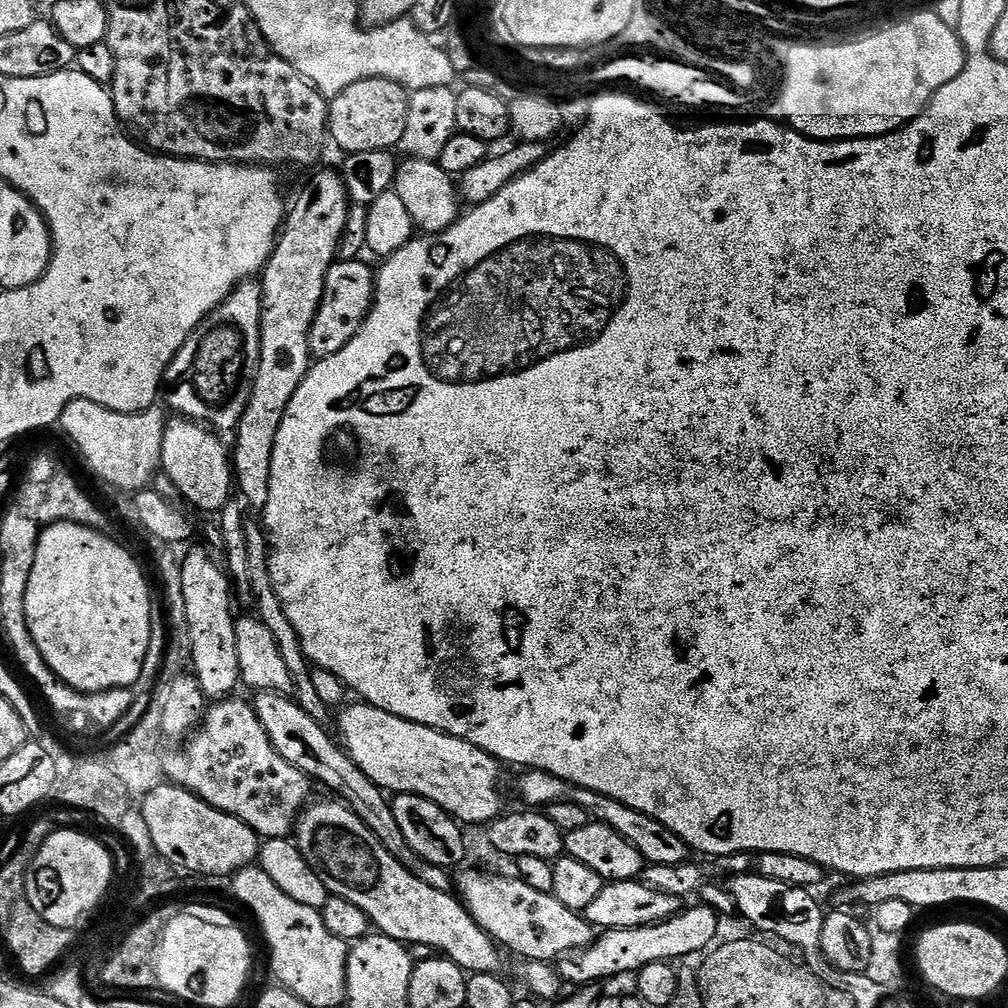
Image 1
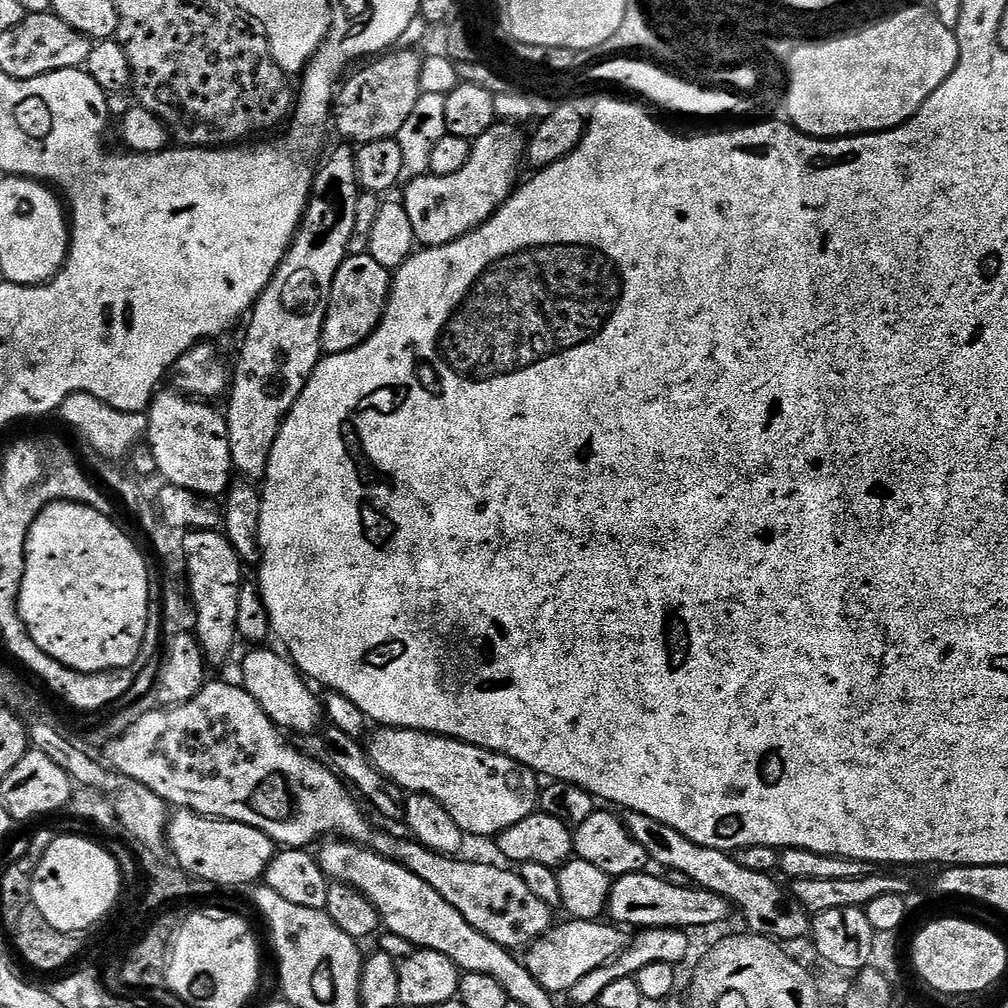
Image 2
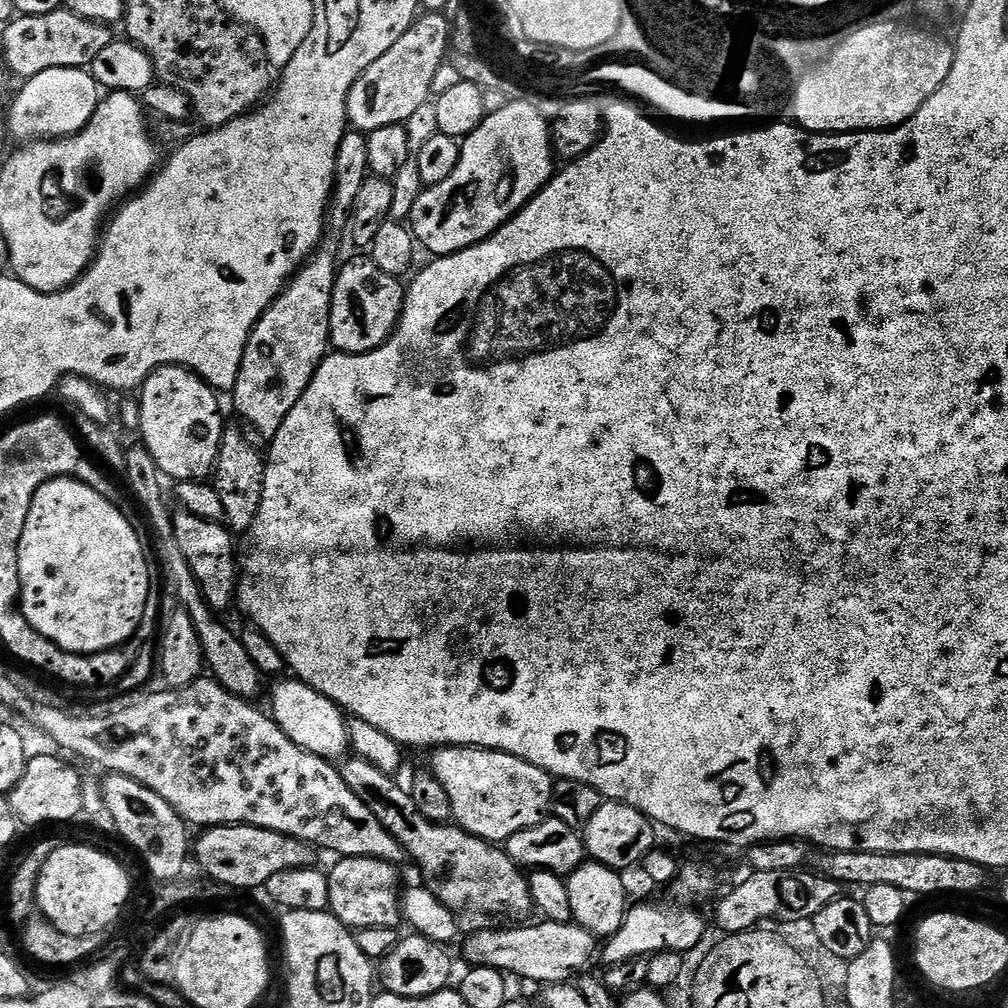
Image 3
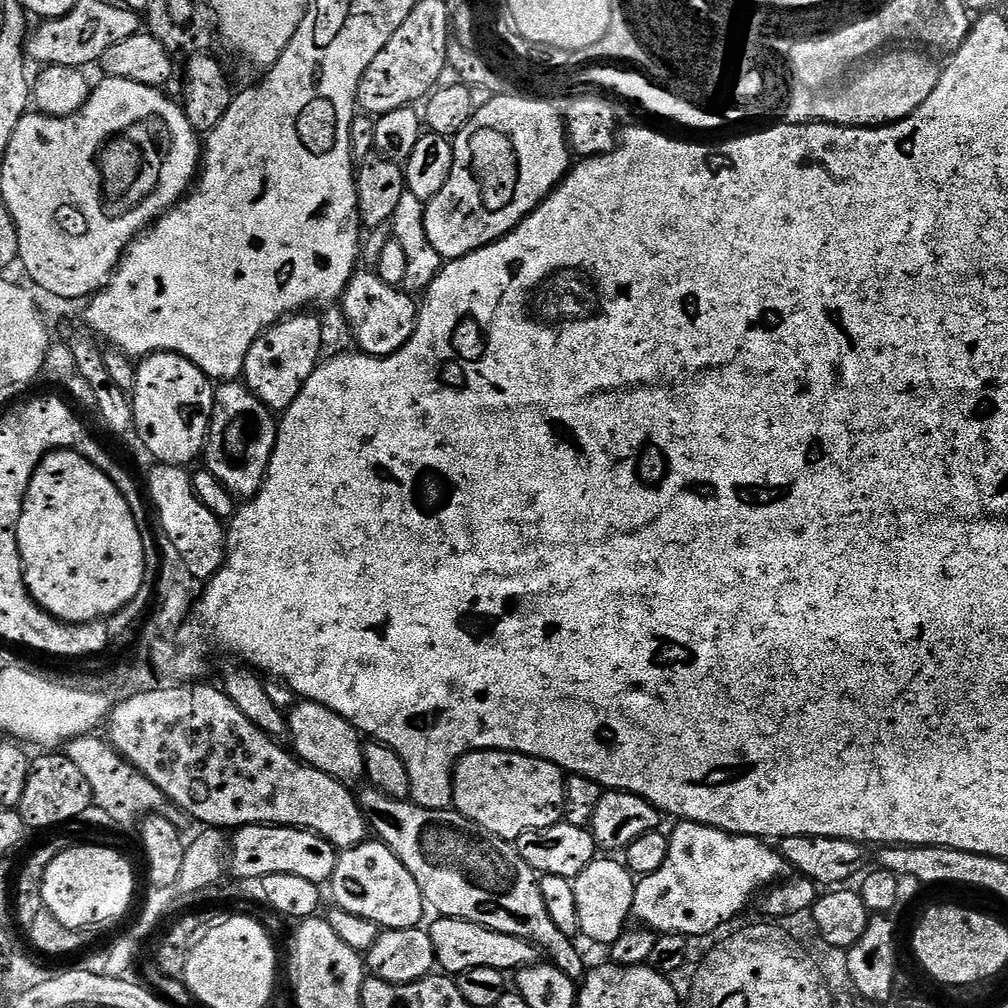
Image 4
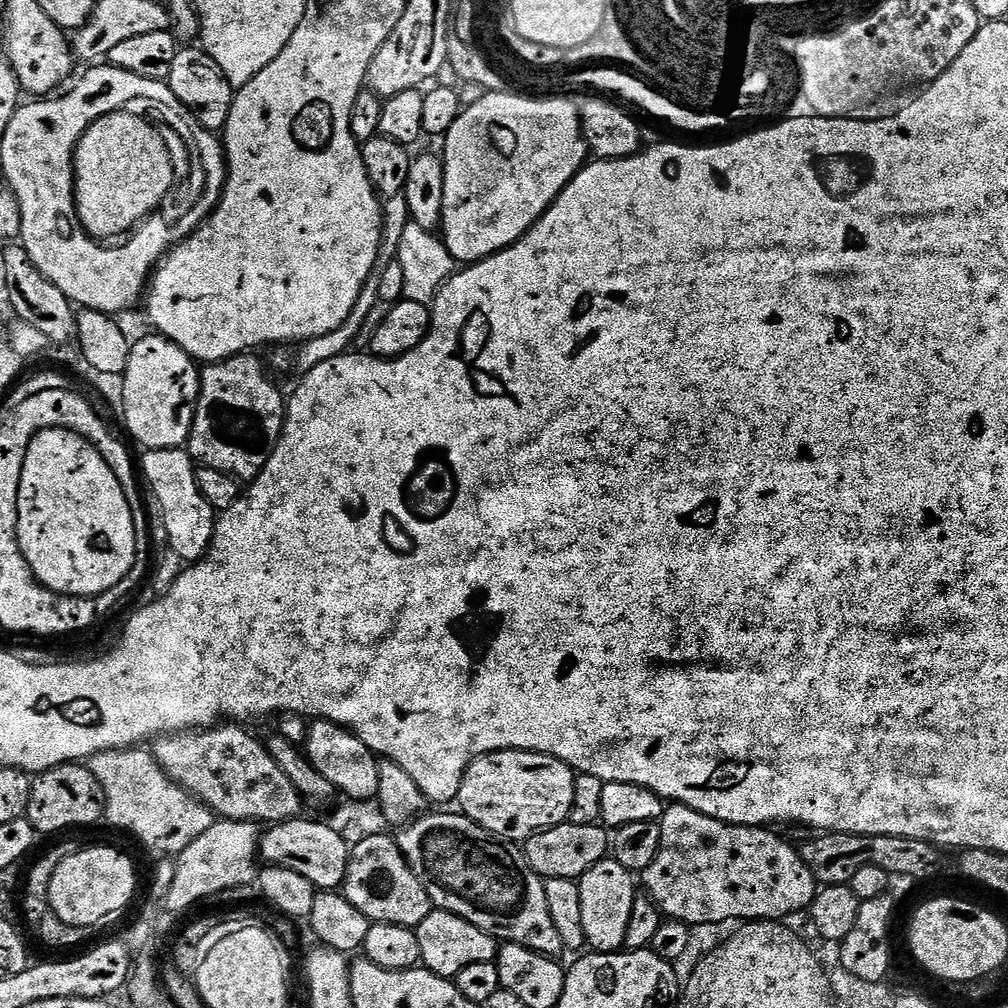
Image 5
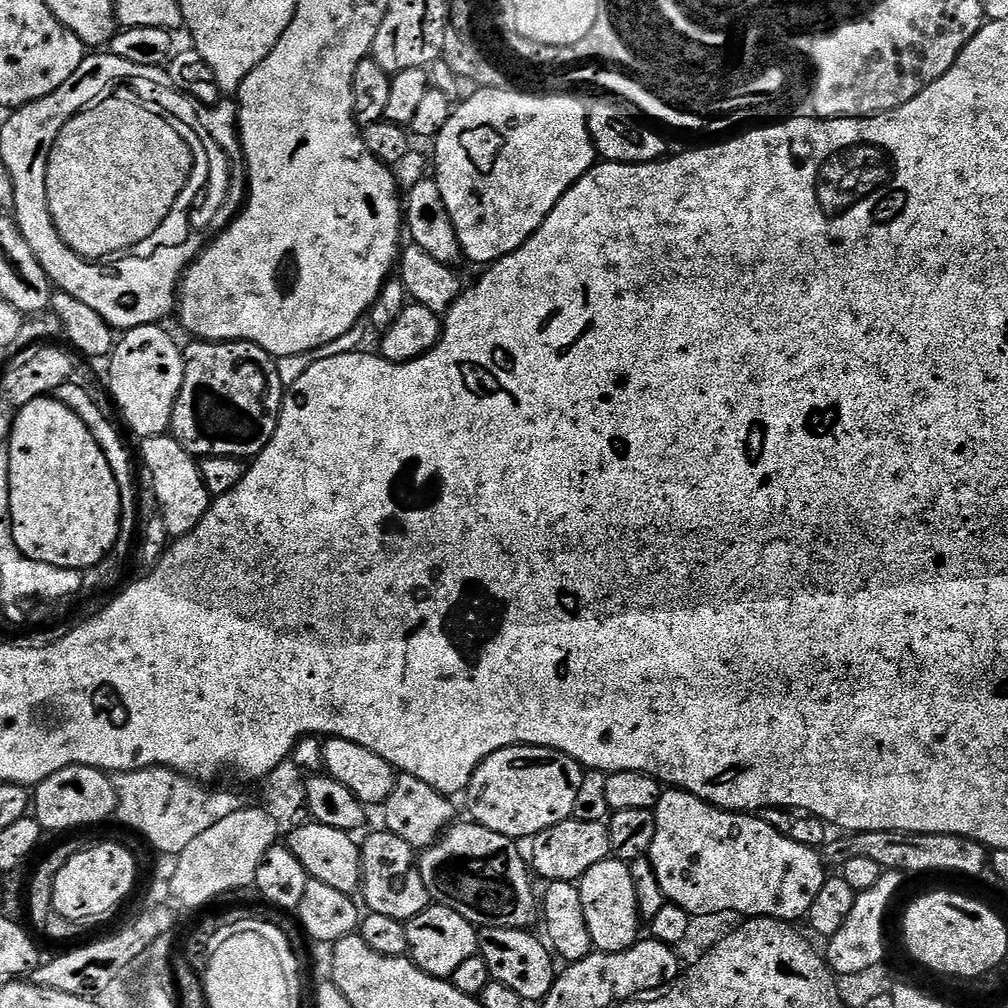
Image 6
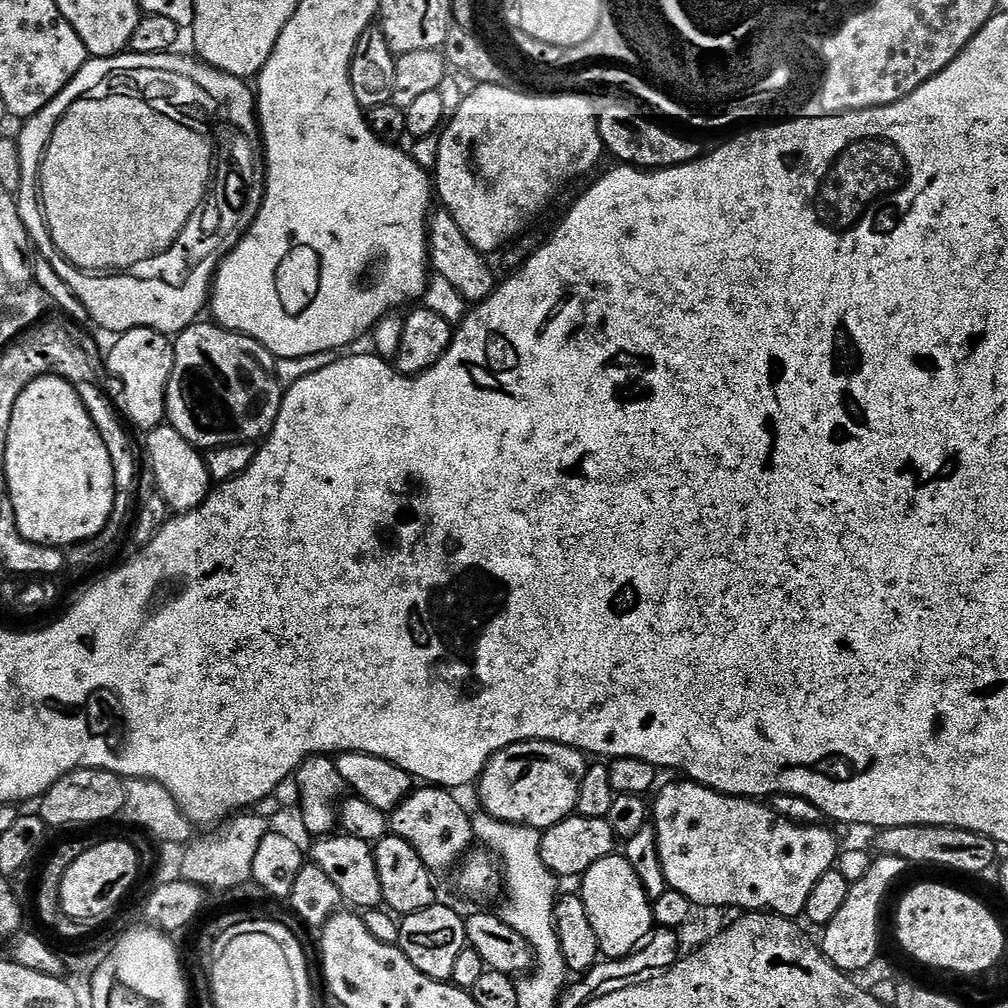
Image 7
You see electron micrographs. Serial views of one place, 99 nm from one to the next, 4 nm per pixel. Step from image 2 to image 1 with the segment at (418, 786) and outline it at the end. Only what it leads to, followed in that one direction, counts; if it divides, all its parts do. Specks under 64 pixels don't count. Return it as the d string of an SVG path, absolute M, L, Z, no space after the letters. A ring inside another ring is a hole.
M355 703L339 713L338 736L362 774L385 793L407 794L436 804L464 826L487 826L505 811L500 789L502 764L493 753L474 746L470 740L378 710L370 703Z

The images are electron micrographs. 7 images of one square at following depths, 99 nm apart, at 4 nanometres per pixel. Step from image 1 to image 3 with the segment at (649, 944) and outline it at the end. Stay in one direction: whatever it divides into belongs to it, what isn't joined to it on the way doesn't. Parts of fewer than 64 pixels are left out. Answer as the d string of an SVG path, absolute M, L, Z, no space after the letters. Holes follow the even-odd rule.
M544 920L539 923L529 928L484 928L481 932L470 933L464 940L464 956L469 960L467 963L477 968L493 968L509 977L521 976L539 986L571 981L584 970L579 968L587 966L596 944L598 948L597 937L575 922L559 924Z

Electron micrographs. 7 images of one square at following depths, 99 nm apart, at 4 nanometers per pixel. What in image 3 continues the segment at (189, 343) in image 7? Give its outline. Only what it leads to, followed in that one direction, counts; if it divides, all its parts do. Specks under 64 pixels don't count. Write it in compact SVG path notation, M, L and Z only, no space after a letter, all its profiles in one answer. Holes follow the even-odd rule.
M225 427L220 443L220 459L216 461L216 467L212 470L210 483L214 490L218 490L218 498L222 498L222 507L226 509L224 524L233 533L246 534L258 514L258 506L262 506L266 460L261 449L259 452L248 441L249 433L243 427L240 428Z

